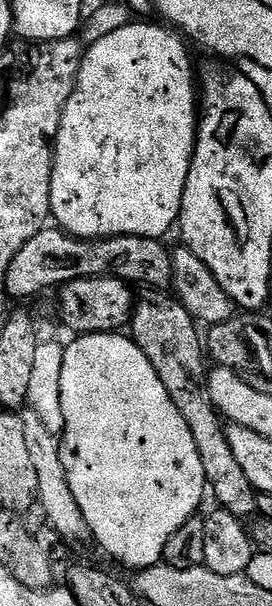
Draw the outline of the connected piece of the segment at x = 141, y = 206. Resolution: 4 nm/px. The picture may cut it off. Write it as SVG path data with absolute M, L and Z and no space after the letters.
M130 22L113 34L106 34L93 42L83 53L83 61L75 79L75 89L69 102L63 107L61 126L55 139L55 160L51 164L51 216L54 223L70 236L86 240L101 236L154 236L166 237L166 232L176 227L181 198L185 194L185 178L189 178L189 166L195 153L197 131L197 72L191 69L191 52L188 41L178 31L151 22Z

